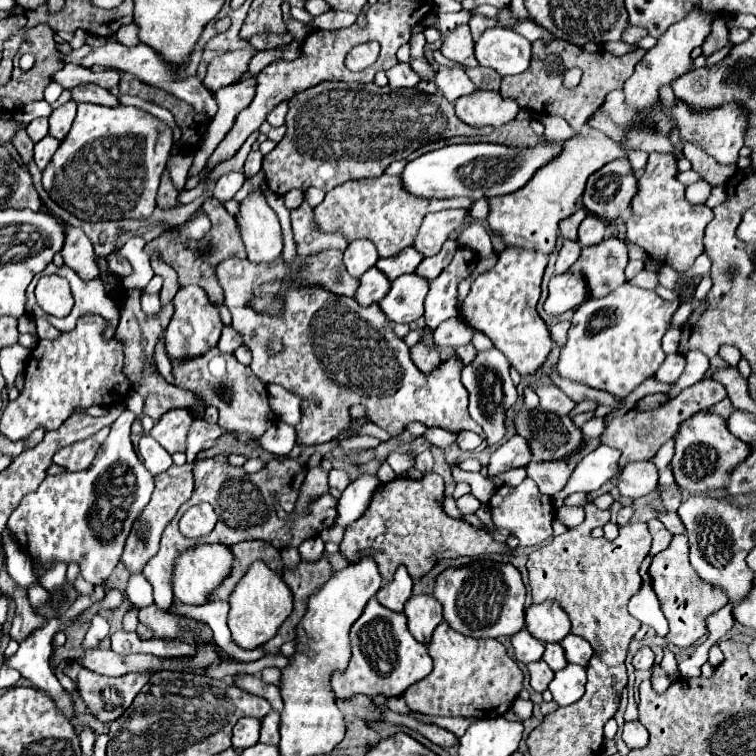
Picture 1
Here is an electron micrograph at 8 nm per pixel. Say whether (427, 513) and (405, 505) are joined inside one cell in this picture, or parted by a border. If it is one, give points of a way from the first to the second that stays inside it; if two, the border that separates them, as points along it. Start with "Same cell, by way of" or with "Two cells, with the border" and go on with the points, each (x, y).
Same cell, by way of (416, 511)

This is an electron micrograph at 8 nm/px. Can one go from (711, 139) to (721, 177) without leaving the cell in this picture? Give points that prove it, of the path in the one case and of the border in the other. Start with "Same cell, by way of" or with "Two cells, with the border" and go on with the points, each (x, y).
Two cells, with the border (684, 142), (695, 141), (699, 146), (705, 148), (706, 153), (714, 157), (720, 165), (736, 166)

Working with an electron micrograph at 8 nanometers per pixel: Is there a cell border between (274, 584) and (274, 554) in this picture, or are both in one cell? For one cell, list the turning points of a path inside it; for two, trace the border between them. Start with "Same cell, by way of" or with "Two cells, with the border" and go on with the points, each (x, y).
Two cells, with the border (235, 589), (243, 574), (246, 574), (247, 568), (250, 568), (250, 565), (256, 561), (260, 560), (266, 563), (270, 569), (280, 569)

